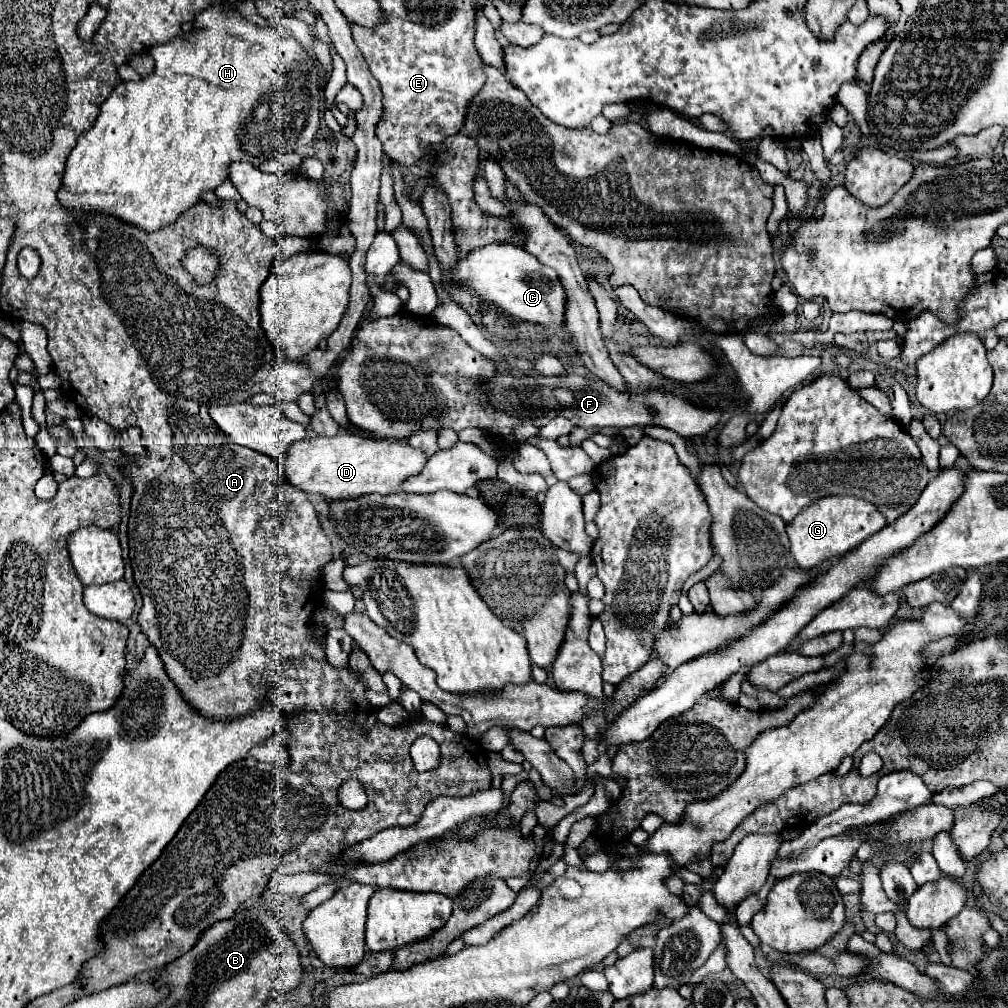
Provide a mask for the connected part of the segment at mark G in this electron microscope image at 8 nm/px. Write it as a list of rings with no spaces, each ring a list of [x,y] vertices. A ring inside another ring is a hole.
[[[826,497],[804,509],[788,527],[790,551],[800,569],[814,569],[824,561],[844,557],[848,551],[856,549],[870,535],[886,527],[884,515],[868,501],[858,497]]]

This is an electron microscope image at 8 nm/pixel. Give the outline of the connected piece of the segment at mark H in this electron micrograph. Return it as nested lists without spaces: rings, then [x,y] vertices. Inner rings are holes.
[[[218,3],[208,9],[204,9],[192,23],[192,33],[196,37],[184,37],[178,35],[176,39],[170,39],[168,43],[150,47],[150,53],[156,61],[154,73],[142,77],[140,81],[122,81],[114,87],[110,97],[102,103],[100,115],[92,123],[90,129],[82,131],[78,137],[78,143],[74,151],[70,153],[70,159],[66,163],[66,175],[64,185],[58,193],[58,199],[64,207],[76,209],[76,211],[106,211],[114,217],[120,217],[122,221],[134,223],[144,231],[158,231],[170,223],[176,221],[176,217],[186,211],[186,207],[192,207],[200,195],[208,189],[216,189],[226,177],[228,177],[228,165],[232,161],[248,161],[252,165],[260,165],[278,153],[290,153],[298,151],[300,147],[308,145],[316,133],[318,133],[318,113],[320,113],[320,83],[322,83],[322,71],[316,65],[316,61],[304,51],[304,47],[292,37],[290,29],[280,27],[276,23],[260,27],[252,21],[246,21],[242,13],[236,7],[228,7],[228,3]]]

